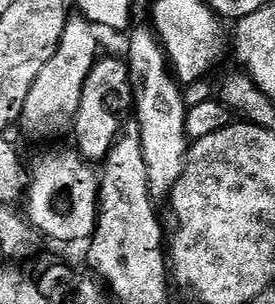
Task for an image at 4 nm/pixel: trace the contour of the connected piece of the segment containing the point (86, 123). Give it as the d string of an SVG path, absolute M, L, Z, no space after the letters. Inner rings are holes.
M100 58L92 67L88 79L84 83L84 91L81 93L80 108L74 119L73 135L75 133L74 146L80 155L88 161L106 160L107 155L113 149L113 145L123 133L125 120L133 107L131 93L131 70L122 58Z

